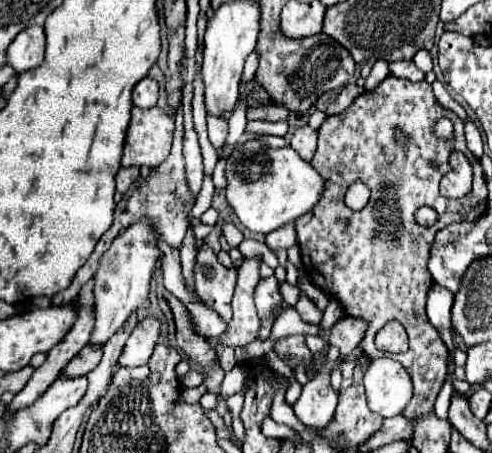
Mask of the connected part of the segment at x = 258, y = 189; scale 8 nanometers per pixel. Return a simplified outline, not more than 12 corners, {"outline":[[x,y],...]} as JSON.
{"outline":[[232,147],[228,205],[268,235],[318,203],[324,179],[292,147]]}

